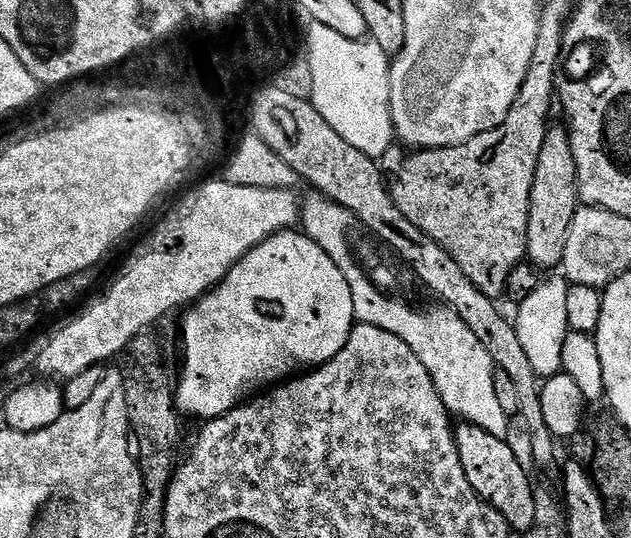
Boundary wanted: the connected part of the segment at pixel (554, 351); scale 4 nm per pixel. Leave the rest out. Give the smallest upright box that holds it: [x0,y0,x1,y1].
[514,276,570,380]

